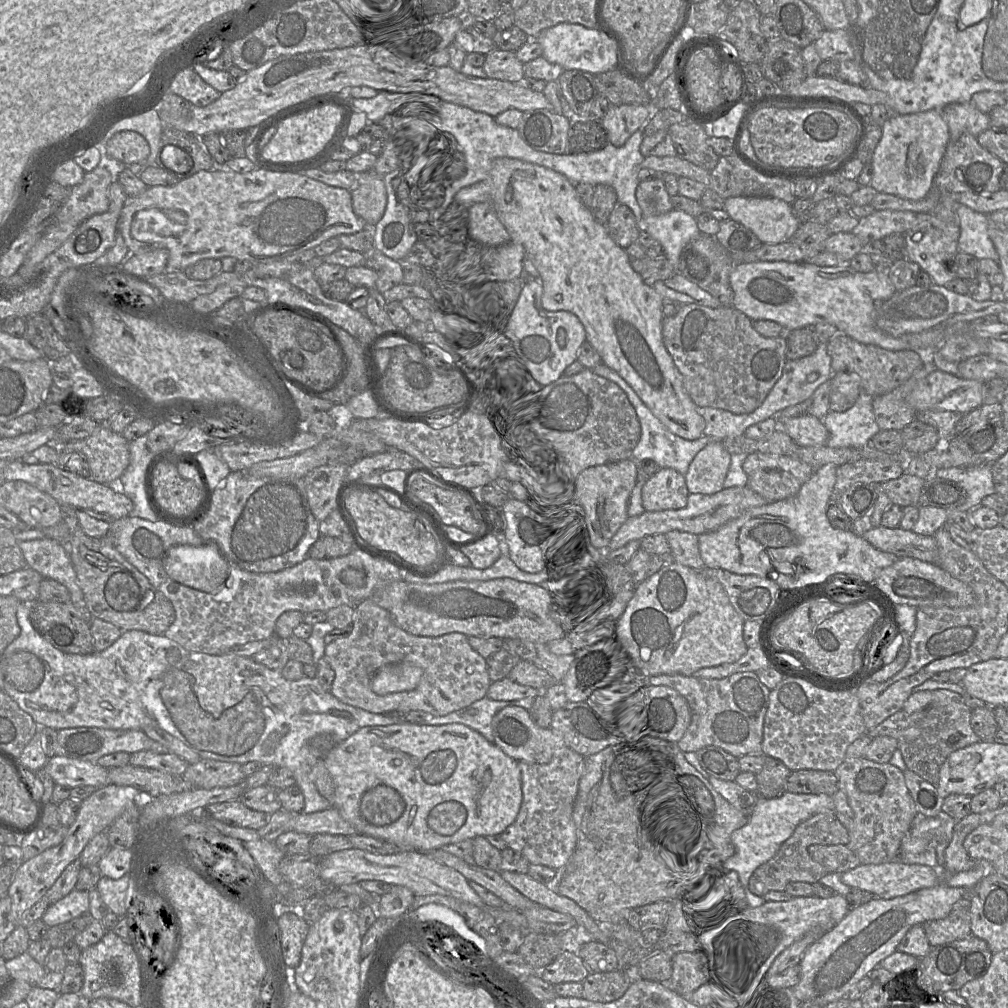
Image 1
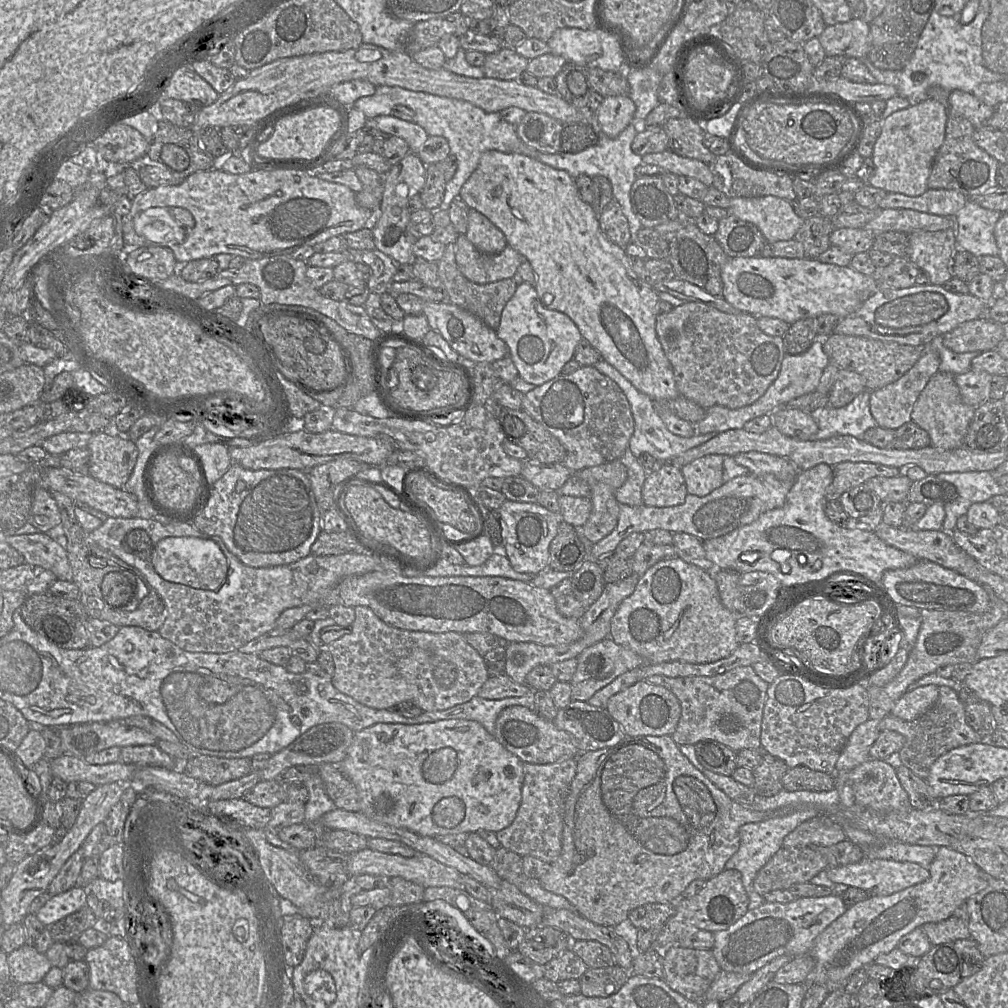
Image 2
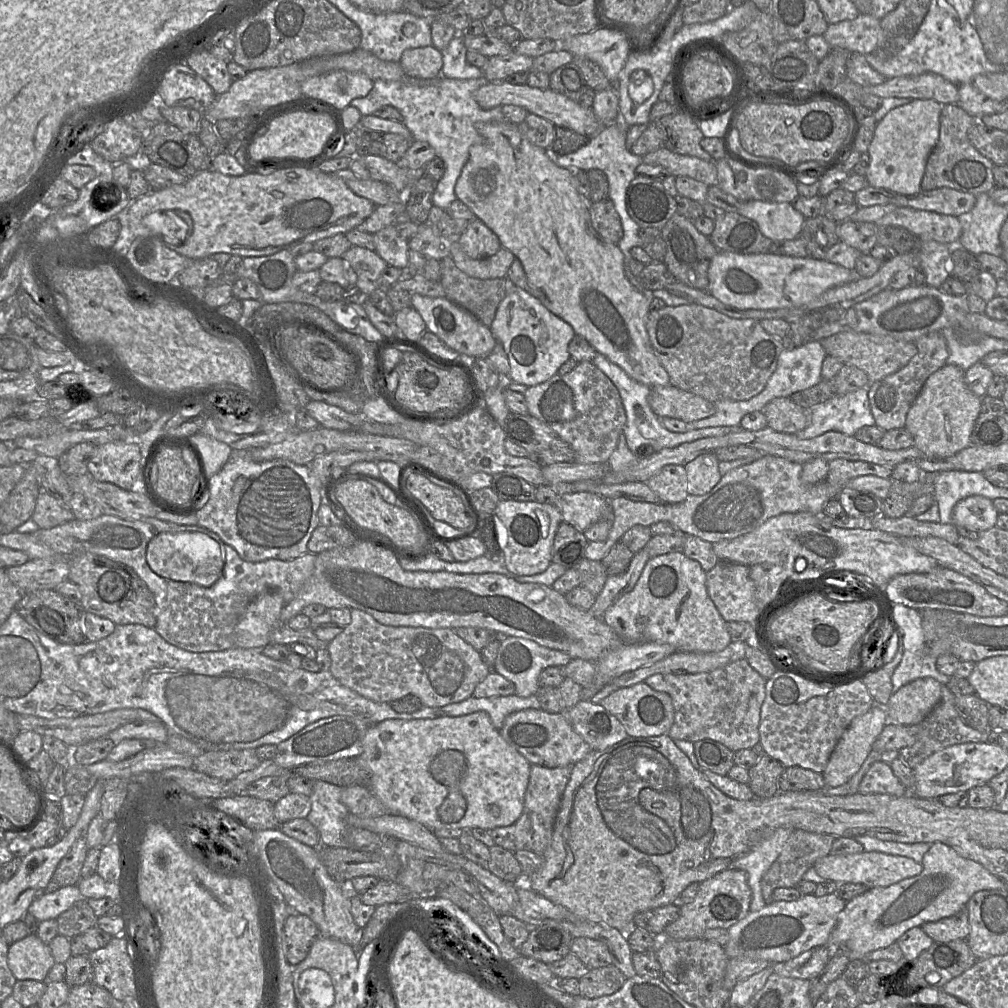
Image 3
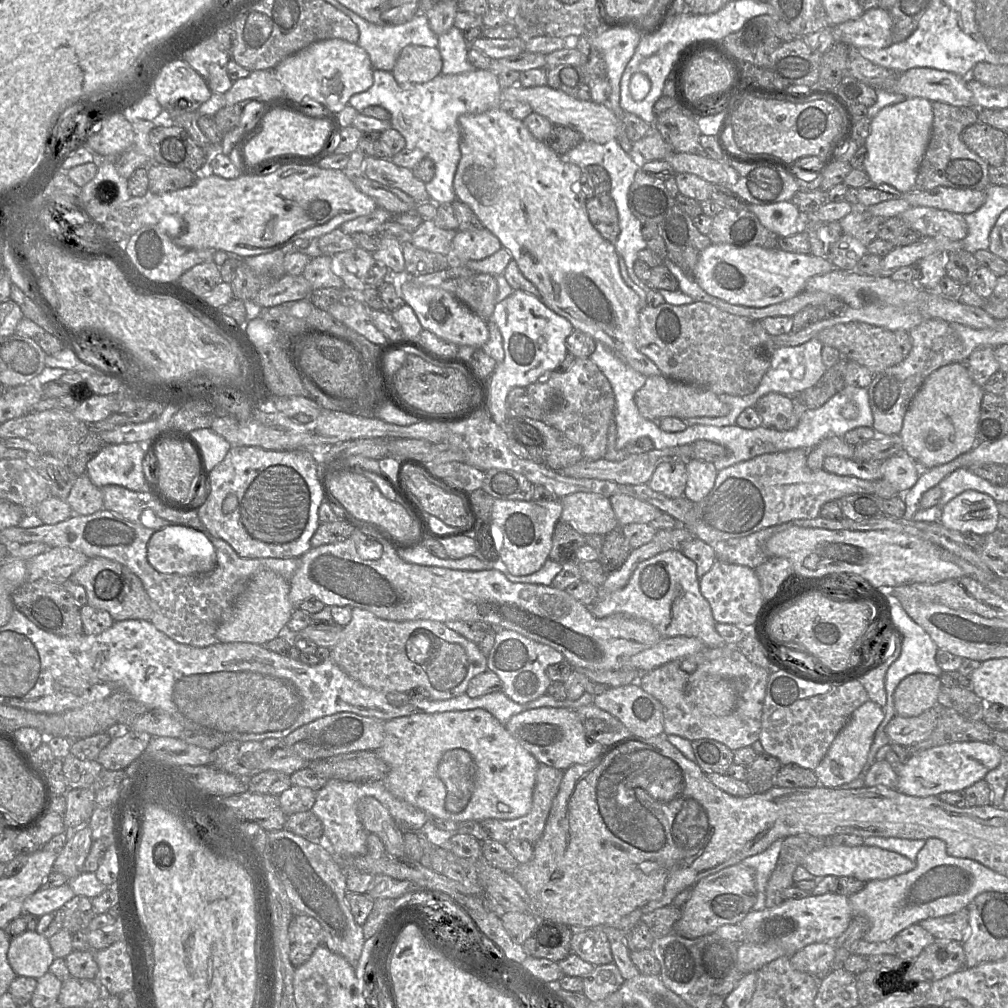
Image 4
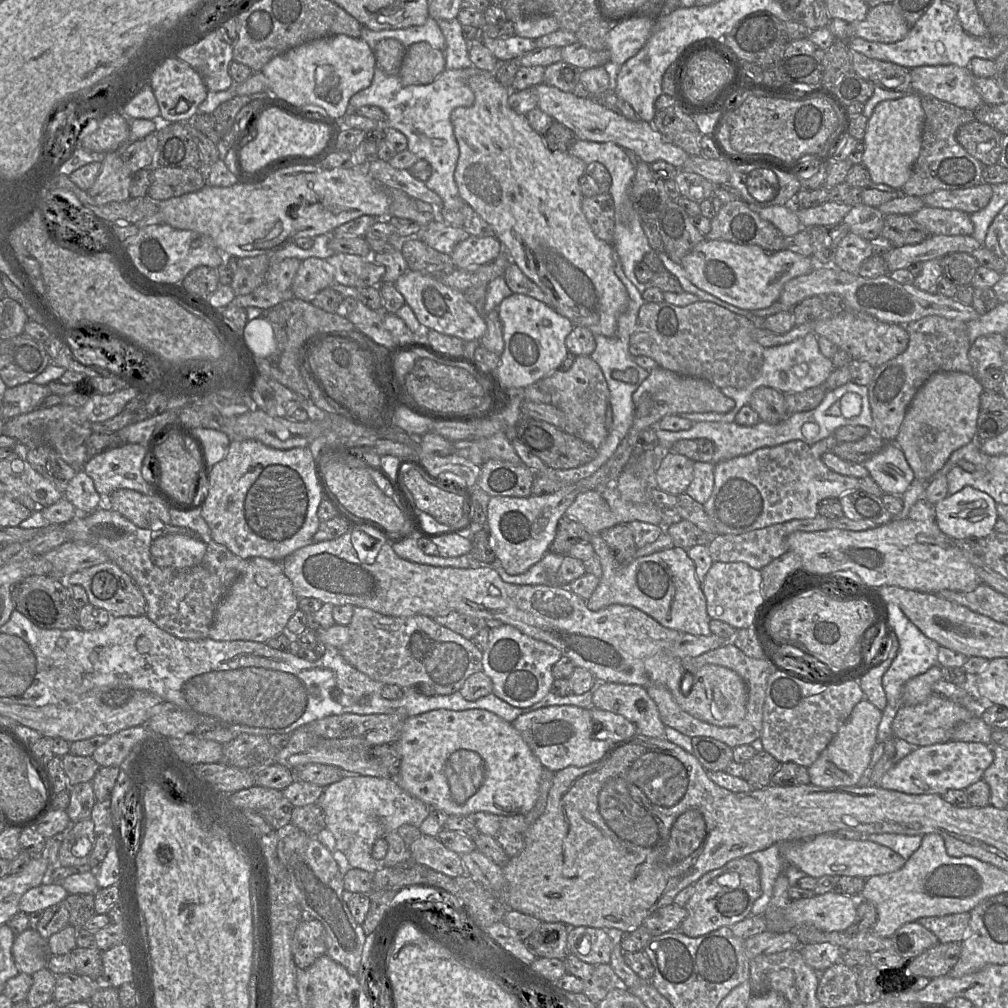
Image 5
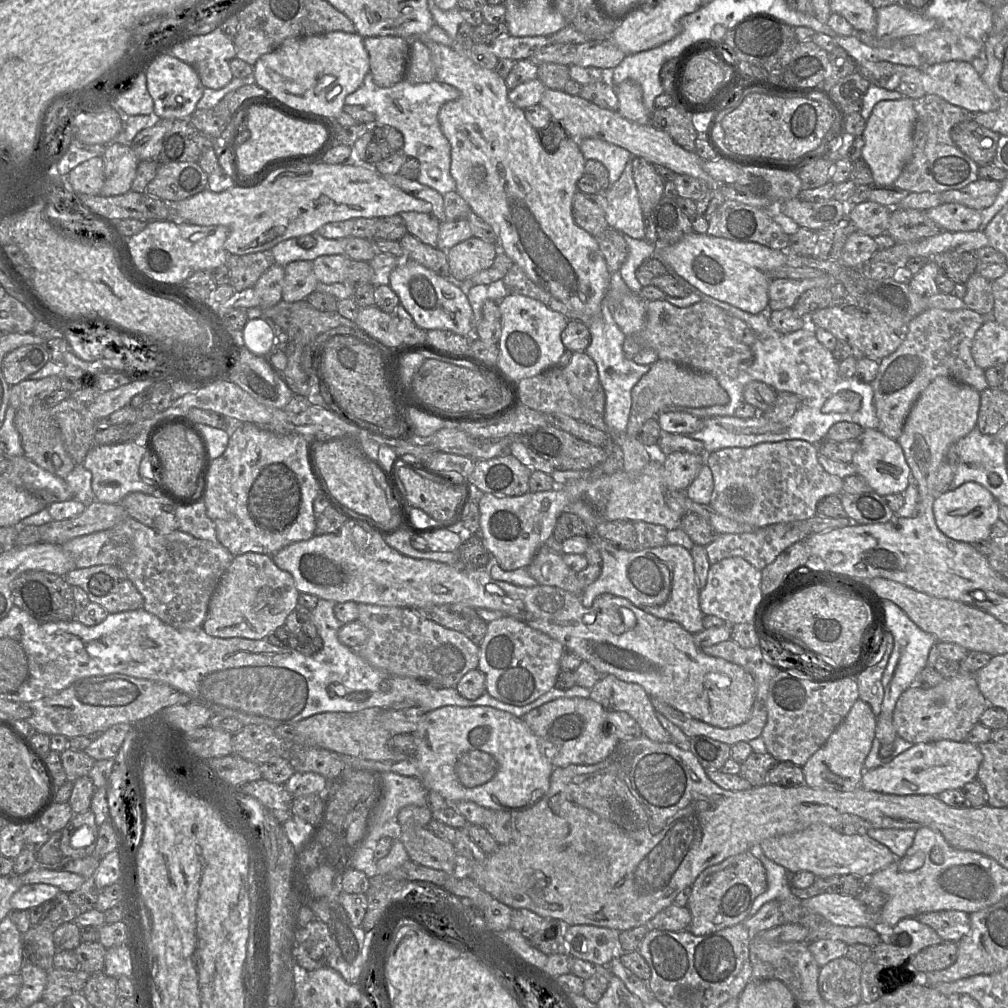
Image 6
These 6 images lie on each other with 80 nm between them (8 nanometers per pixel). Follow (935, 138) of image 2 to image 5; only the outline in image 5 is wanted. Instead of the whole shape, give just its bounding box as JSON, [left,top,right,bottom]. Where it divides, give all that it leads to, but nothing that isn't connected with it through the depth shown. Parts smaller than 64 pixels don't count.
[863,92,925,189]

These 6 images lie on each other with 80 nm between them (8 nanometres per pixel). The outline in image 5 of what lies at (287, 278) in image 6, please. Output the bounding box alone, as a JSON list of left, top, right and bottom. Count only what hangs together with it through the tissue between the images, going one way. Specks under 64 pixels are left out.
[291,257,333,302]

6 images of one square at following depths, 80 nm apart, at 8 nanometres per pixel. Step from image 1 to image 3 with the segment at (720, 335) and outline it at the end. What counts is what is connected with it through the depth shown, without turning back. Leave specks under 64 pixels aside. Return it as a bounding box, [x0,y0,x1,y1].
[646,304,784,402]

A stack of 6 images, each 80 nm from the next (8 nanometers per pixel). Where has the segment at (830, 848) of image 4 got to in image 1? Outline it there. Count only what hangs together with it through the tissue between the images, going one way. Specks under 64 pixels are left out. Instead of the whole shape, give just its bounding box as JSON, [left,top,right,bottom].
[841,860,944,899]

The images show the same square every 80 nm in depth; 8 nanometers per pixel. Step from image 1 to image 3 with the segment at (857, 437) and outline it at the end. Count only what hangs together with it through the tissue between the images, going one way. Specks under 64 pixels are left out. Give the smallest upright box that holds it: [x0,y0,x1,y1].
[795,387,876,440]

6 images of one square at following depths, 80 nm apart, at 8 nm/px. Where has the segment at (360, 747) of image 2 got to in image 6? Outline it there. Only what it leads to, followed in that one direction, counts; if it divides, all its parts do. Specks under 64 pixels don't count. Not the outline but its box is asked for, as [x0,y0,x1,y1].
[412,706,554,814]

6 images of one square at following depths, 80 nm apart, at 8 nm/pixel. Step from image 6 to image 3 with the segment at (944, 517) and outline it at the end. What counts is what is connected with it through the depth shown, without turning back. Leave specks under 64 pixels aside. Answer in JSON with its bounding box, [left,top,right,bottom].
[952,495,998,532]

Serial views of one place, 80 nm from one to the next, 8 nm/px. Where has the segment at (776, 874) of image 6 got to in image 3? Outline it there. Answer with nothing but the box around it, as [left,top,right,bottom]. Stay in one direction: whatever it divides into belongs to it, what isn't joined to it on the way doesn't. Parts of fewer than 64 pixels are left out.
[728,828,793,912]

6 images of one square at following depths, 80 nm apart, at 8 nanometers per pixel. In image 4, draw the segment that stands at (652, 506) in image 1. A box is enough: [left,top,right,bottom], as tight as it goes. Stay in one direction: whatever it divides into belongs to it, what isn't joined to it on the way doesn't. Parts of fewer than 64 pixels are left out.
[647,460,687,498]

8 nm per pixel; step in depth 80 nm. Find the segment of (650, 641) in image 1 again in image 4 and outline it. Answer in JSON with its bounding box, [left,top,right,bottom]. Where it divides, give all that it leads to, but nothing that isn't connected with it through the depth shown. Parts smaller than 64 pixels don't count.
[590,550,724,647]

